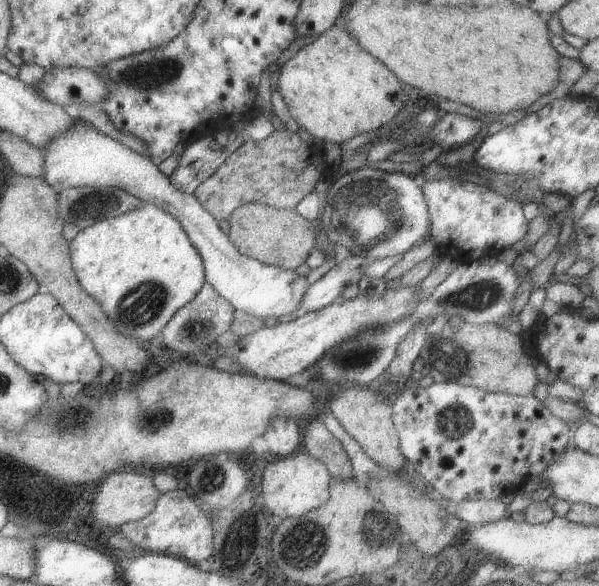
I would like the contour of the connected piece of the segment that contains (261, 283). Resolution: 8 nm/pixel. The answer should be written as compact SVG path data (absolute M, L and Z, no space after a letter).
M81 117L78 122L80 124L48 142L48 148L44 150L44 178L58 192L76 187L118 187L142 201L156 204L167 210L168 214L173 214L176 220L180 220L200 254L203 254L207 282L215 286L235 306L237 312L262 318L301 313L306 290L311 285L306 276L300 276L292 269L264 264L242 254L229 233L222 232L218 220L202 206L198 197L176 188L173 179L166 176L152 158L128 148L120 140L114 140L112 136L98 130L92 122Z

